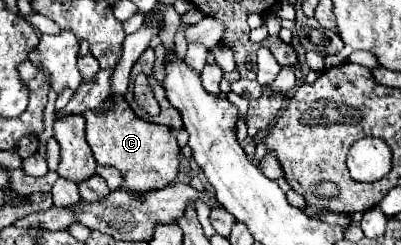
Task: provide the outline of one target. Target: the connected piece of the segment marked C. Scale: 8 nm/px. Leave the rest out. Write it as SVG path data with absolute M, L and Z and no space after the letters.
M119 97L119 101L115 101L115 105L111 105L107 113L93 109L85 115L85 119L85 137L93 149L95 161L99 165L111 165L119 169L123 173L125 187L131 189L137 199L143 199L147 193L163 189L177 179L181 151L169 127L139 119L125 97Z

